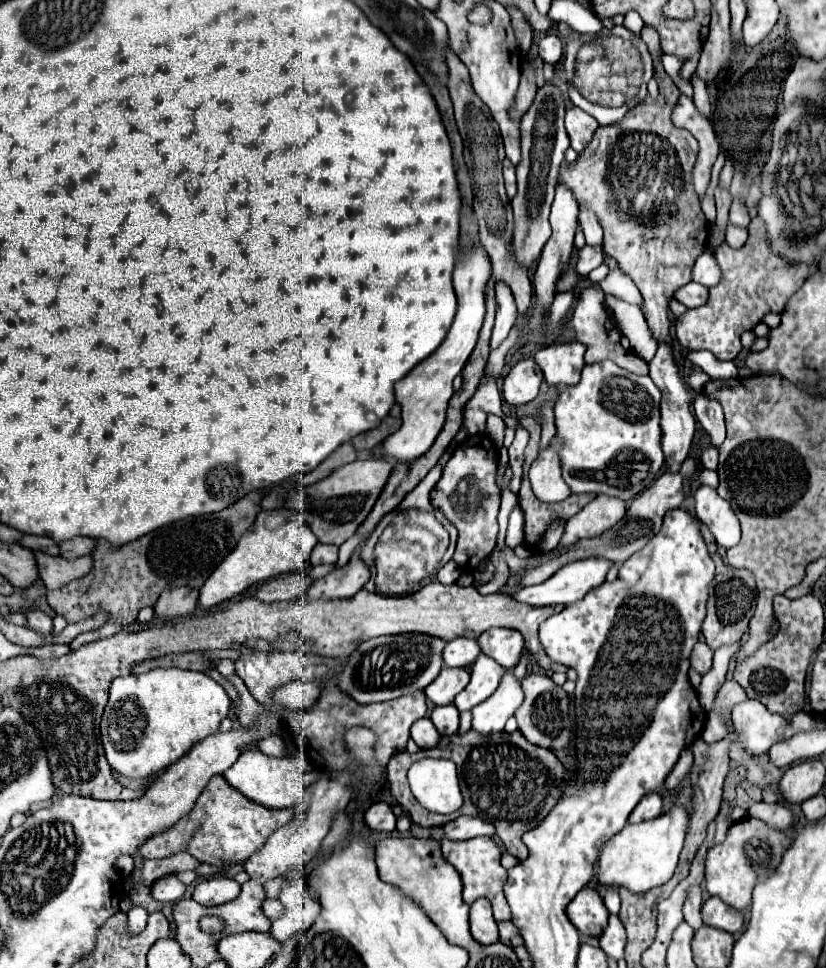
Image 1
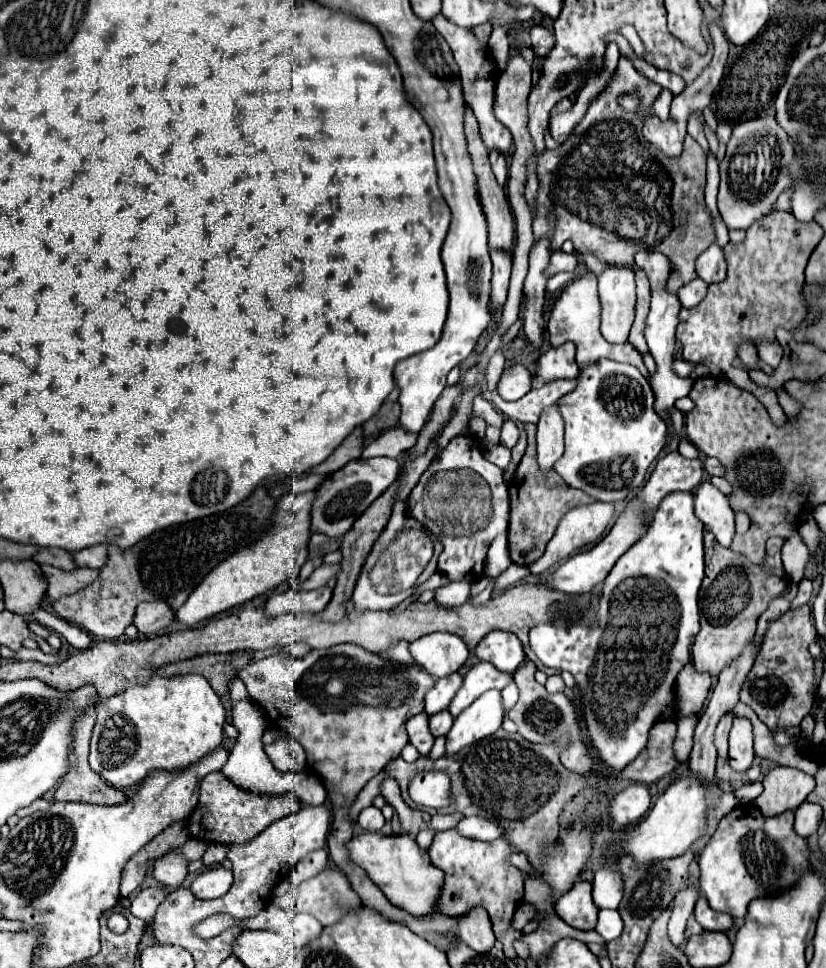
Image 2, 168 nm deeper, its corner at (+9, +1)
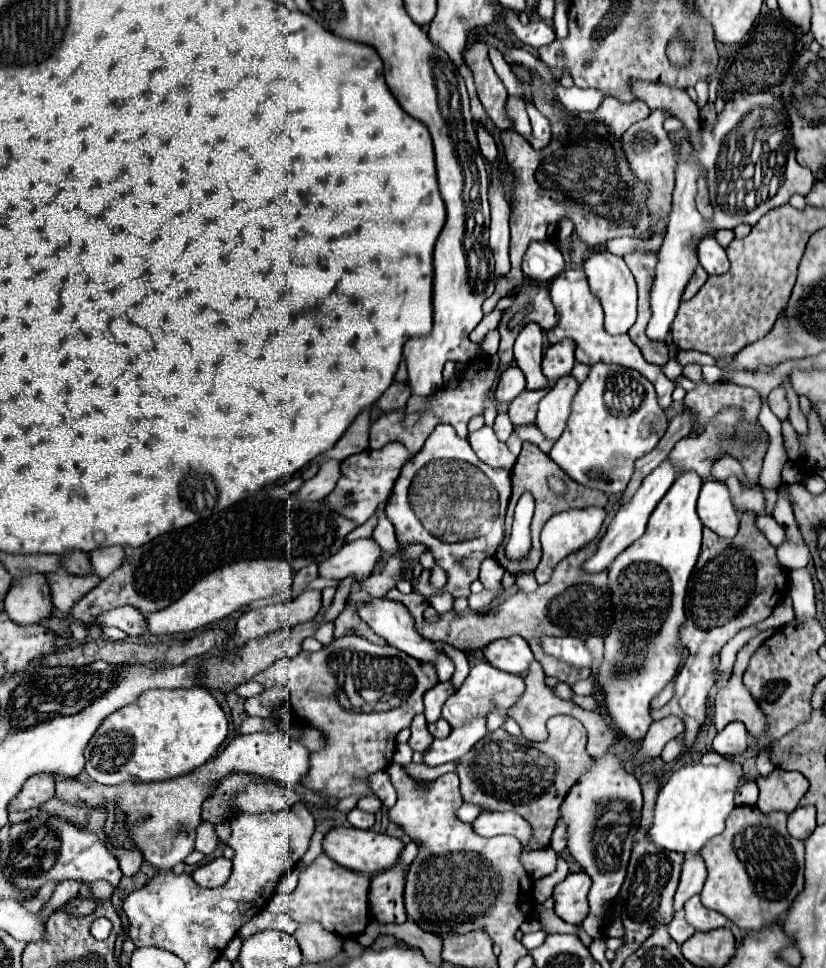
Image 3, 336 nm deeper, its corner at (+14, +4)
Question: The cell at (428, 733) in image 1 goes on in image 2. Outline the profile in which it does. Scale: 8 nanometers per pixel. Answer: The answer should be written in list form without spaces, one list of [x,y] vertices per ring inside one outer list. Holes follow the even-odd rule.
[[[419,713],[407,721],[407,733],[409,733],[409,743],[417,747],[421,755],[427,755],[435,743],[435,737],[429,731],[429,717],[427,713]]]

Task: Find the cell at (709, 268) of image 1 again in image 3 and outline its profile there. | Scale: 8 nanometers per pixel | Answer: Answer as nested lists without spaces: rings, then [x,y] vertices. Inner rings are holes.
[[[706,236],[698,244],[698,260],[702,268],[712,276],[712,274],[724,274],[730,268],[730,262],[726,258],[724,248],[716,242],[714,236]]]

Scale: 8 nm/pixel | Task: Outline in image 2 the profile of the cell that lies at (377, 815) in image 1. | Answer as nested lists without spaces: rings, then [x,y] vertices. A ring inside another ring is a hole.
[[[367,807],[367,809],[363,809],[363,811],[359,813],[357,823],[359,823],[359,827],[363,827],[365,831],[379,831],[379,829],[385,825],[385,819],[383,819],[381,809],[377,809],[377,807]]]

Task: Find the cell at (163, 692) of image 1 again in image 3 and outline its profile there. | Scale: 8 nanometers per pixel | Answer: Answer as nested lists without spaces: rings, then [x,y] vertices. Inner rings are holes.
[[[154,688],[104,718],[84,748],[86,774],[108,786],[170,780],[208,762],[226,736],[226,714],[206,688]]]

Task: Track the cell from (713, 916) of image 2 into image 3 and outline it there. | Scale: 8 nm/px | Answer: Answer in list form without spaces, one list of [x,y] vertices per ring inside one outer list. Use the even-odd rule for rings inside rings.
[[[692,896],[686,902],[684,914],[686,914],[686,920],[700,932],[710,932],[710,930],[716,930],[716,928],[722,928],[728,924],[726,916],[722,916],[720,912],[704,908],[700,902],[700,896]]]

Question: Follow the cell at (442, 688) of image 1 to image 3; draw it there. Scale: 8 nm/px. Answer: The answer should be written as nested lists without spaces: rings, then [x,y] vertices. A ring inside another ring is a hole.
[[[448,680],[448,682],[438,682],[434,688],[430,688],[426,694],[424,694],[424,716],[428,722],[436,722],[440,718],[440,710],[446,702],[446,698],[454,694],[454,684]]]

